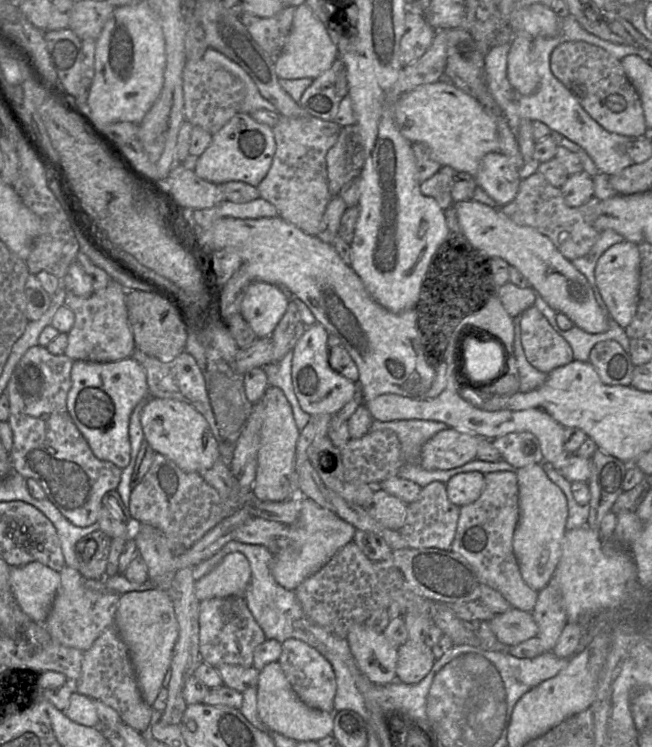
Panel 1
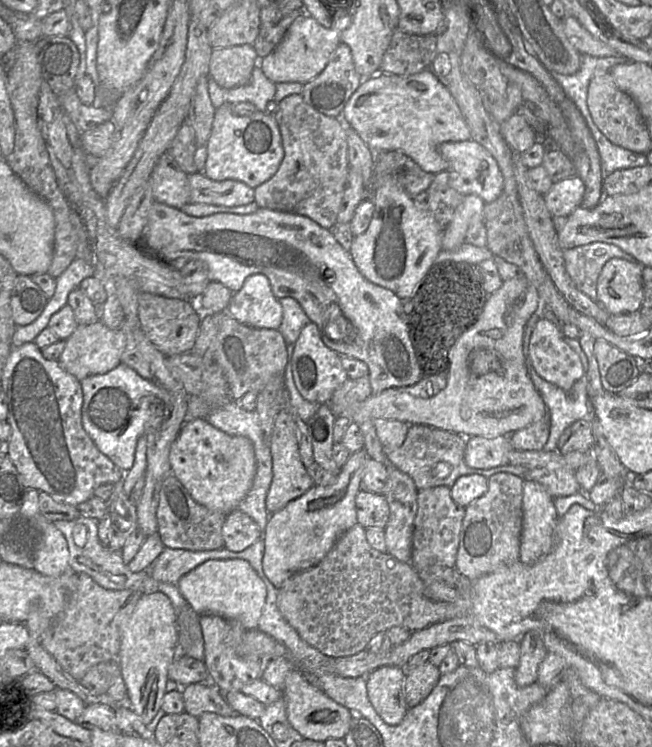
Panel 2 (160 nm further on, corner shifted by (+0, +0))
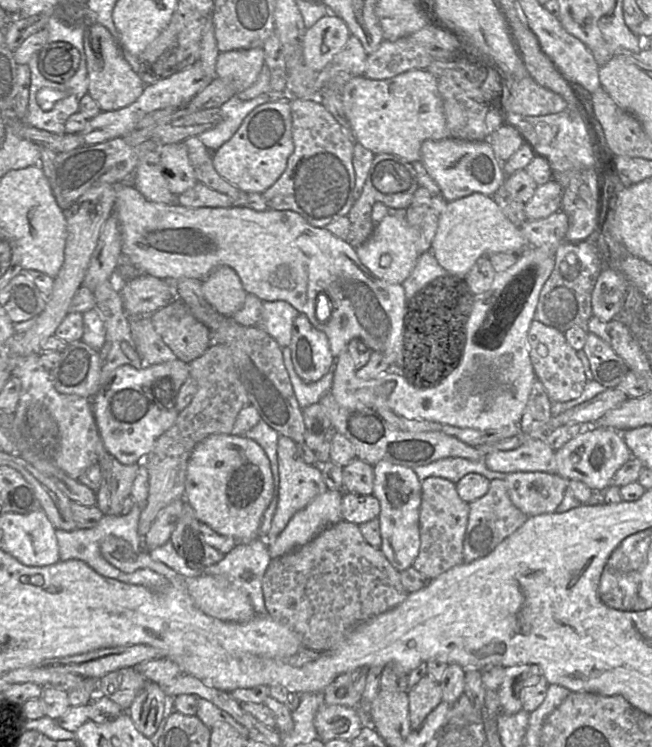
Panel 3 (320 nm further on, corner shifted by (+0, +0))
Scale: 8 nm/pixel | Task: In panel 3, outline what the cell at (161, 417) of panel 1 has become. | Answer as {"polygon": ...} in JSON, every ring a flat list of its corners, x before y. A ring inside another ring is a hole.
{"polygon":[[213,434,194,448,187,465,184,499,193,508,198,520,219,534,233,537,237,543,248,543,259,537,262,516,273,497,270,462,254,440,233,434]]}

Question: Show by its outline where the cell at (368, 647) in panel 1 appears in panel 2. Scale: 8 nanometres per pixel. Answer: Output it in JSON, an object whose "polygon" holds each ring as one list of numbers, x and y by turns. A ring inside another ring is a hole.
{"polygon":[[381,666,365,677,371,705,382,720,391,726,401,723,408,710,405,671,404,667]]}

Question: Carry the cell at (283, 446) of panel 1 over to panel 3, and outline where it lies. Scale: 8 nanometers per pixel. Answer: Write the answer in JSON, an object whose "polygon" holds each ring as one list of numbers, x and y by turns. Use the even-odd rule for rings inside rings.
{"polygon":[[280,435,277,446,279,497,276,511,273,515,271,528,266,535,266,543,273,542,285,529,295,513,305,508,315,497,328,488,323,480,320,465,309,465,300,457,297,443,287,436]]}

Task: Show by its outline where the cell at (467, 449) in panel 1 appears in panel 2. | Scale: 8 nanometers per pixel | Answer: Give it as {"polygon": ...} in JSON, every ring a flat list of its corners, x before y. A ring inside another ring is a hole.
{"polygon":[[509,436,467,437,464,460,471,468,491,469,507,465,511,450]]}

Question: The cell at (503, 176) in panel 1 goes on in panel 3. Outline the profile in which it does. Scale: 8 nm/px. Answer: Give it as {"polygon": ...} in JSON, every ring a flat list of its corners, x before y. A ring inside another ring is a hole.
{"polygon":[[446,138,425,140,421,145,421,162,441,189,447,202,473,193,493,196,505,181,506,174,487,141,471,142]]}

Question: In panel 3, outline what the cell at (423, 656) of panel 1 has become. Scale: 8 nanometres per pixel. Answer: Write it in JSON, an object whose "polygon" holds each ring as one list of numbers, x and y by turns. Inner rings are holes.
{"polygon":[[424,676,408,691,409,720,412,730,419,730,428,714,442,702,441,684]]}

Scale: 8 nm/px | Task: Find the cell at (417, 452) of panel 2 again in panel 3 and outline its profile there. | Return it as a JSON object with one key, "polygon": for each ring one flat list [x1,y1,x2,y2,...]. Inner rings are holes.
{"polygon":[[460,457,440,459,425,466,418,466,413,470,421,482,429,477,441,477,456,484,469,473,481,474,490,481,493,479,505,480,507,477,506,473,489,470,483,459,472,461]]}

